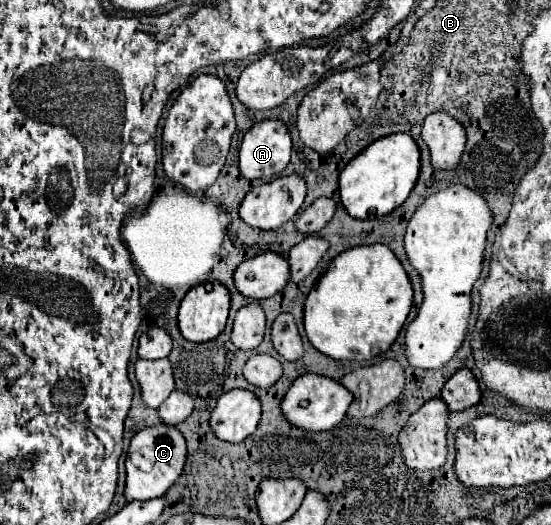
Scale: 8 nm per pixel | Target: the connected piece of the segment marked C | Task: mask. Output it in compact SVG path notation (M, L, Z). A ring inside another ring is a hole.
M159 424L159 426L149 426L137 432L131 440L129 454L125 460L127 466L127 486L125 486L125 498L127 502L131 500L151 500L163 496L171 484L179 478L183 472L187 458L187 446L183 434L175 426Z

